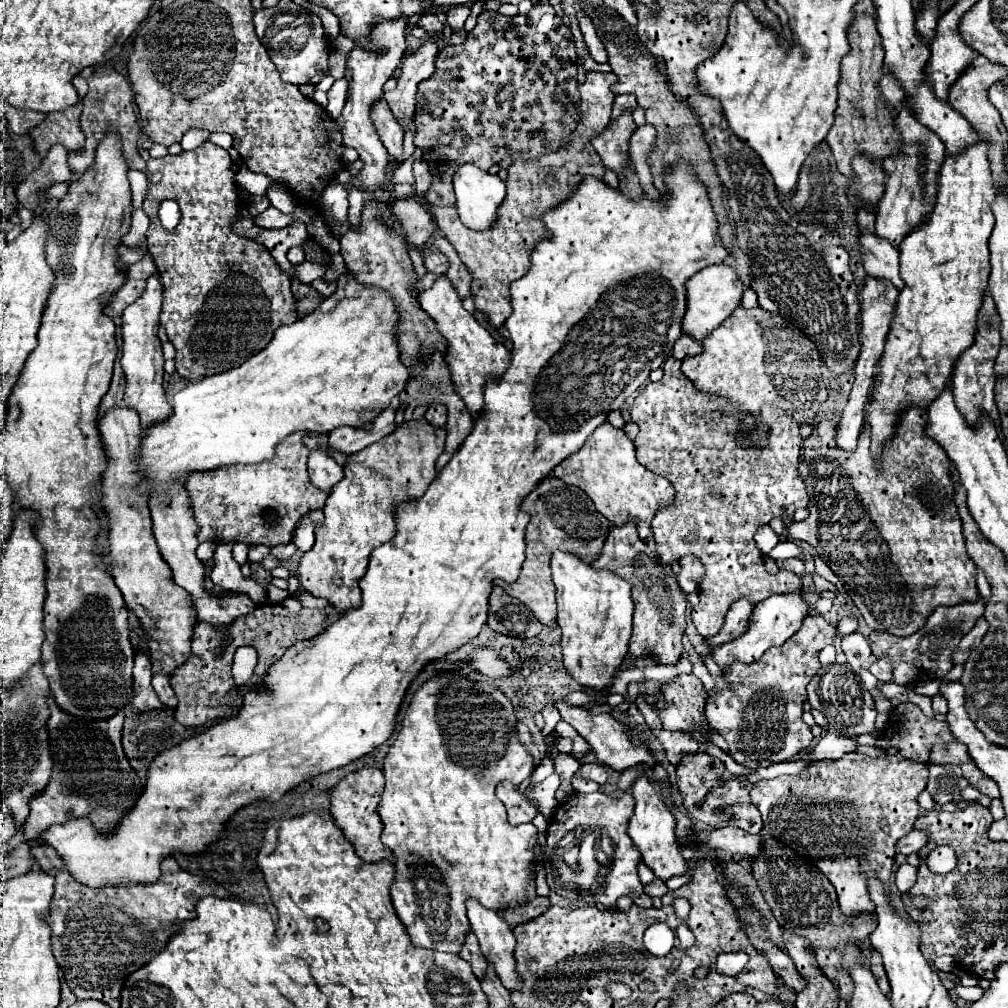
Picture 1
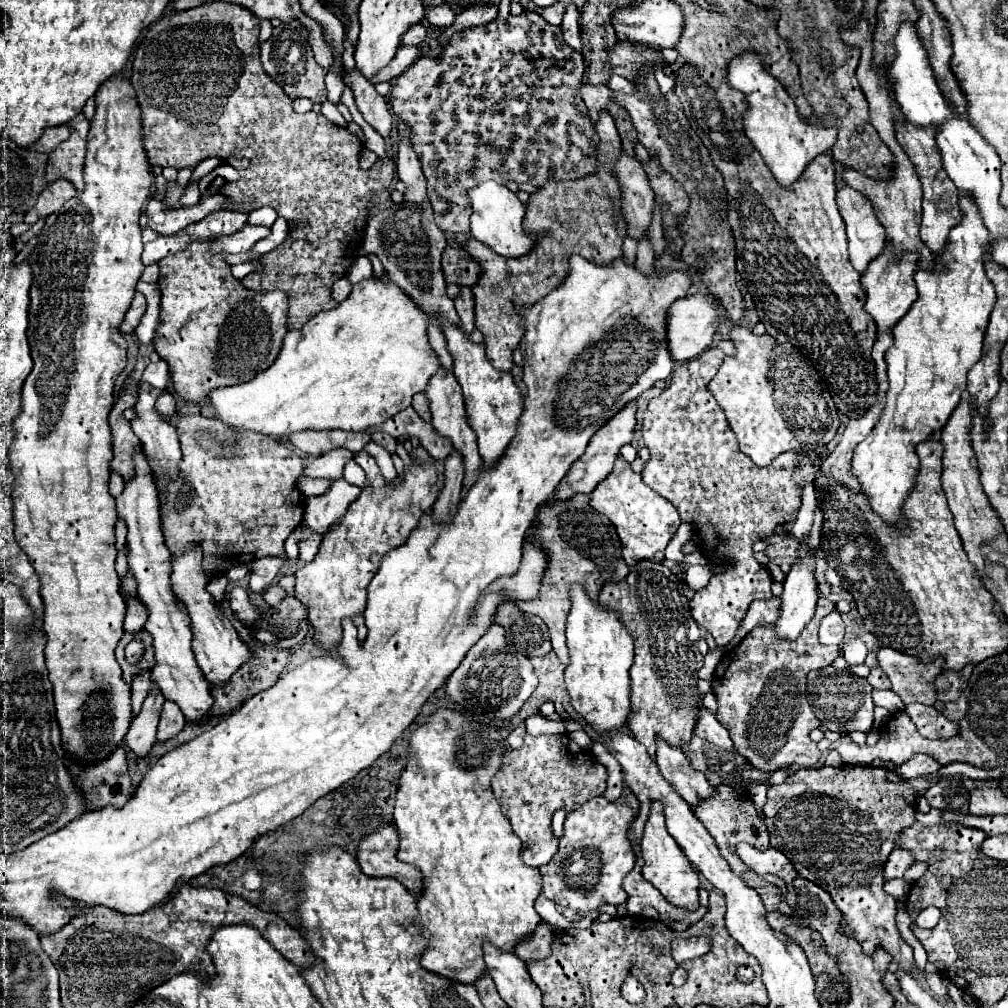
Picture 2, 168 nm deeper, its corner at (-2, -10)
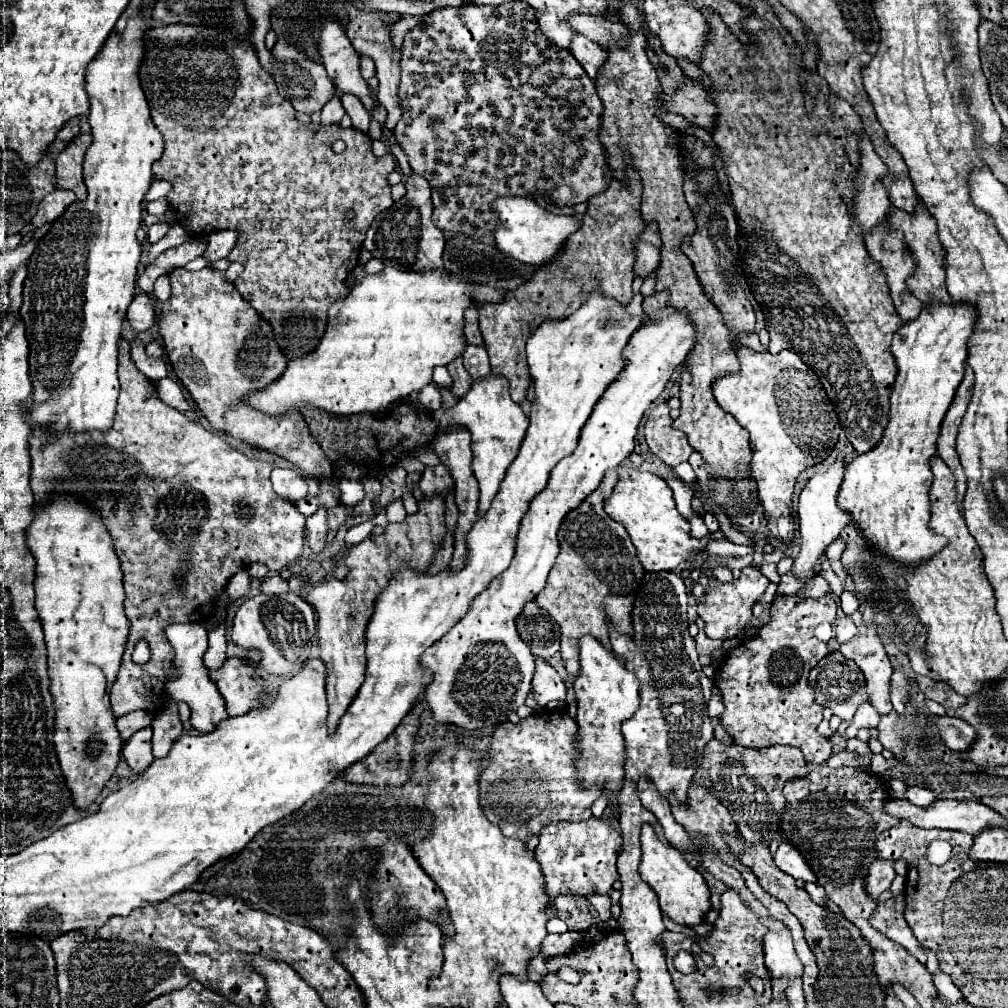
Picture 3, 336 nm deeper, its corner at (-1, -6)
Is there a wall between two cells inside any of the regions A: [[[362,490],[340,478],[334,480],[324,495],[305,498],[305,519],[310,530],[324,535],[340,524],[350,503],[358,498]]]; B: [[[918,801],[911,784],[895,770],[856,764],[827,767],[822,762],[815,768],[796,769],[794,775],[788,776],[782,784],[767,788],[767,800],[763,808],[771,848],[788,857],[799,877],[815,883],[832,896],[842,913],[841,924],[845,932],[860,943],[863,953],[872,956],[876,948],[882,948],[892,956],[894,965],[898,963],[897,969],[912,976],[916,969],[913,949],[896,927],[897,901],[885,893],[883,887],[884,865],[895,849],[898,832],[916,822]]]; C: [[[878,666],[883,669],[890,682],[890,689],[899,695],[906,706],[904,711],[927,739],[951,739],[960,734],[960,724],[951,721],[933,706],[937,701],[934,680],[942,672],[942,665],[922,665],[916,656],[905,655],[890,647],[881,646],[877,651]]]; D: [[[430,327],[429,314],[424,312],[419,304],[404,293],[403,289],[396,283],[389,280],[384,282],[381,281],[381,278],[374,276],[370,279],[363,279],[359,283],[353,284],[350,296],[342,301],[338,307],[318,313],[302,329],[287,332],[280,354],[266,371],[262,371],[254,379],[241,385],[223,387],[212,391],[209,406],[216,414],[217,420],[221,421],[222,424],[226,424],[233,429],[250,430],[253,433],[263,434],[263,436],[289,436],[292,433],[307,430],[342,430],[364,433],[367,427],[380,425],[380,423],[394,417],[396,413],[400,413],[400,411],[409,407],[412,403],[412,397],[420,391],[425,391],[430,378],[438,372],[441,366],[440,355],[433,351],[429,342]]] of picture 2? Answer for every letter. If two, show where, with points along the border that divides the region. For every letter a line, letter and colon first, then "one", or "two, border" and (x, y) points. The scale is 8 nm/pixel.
A: one
B: one
C: two, border (905, 705), (911, 702), (920, 702), (932, 706)
D: one

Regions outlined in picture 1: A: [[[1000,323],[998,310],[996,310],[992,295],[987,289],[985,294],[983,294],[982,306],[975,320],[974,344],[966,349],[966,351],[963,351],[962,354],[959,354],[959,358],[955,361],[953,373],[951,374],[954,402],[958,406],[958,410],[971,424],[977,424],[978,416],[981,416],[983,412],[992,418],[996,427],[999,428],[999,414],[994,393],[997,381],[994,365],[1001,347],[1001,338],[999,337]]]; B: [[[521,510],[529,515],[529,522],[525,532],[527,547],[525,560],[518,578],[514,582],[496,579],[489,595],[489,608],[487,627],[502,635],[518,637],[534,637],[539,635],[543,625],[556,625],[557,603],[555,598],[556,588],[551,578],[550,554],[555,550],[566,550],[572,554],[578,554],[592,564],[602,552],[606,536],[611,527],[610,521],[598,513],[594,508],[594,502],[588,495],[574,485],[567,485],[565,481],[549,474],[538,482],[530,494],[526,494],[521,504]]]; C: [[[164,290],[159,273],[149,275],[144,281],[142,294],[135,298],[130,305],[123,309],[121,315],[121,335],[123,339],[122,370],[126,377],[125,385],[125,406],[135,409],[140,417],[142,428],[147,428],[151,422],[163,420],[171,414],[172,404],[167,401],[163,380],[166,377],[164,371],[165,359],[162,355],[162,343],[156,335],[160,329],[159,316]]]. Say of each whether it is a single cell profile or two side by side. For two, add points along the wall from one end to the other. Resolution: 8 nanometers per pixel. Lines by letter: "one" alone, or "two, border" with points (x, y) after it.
A: one
B: two, border (493, 584), (498, 584), (517, 598), (543, 624)
C: one

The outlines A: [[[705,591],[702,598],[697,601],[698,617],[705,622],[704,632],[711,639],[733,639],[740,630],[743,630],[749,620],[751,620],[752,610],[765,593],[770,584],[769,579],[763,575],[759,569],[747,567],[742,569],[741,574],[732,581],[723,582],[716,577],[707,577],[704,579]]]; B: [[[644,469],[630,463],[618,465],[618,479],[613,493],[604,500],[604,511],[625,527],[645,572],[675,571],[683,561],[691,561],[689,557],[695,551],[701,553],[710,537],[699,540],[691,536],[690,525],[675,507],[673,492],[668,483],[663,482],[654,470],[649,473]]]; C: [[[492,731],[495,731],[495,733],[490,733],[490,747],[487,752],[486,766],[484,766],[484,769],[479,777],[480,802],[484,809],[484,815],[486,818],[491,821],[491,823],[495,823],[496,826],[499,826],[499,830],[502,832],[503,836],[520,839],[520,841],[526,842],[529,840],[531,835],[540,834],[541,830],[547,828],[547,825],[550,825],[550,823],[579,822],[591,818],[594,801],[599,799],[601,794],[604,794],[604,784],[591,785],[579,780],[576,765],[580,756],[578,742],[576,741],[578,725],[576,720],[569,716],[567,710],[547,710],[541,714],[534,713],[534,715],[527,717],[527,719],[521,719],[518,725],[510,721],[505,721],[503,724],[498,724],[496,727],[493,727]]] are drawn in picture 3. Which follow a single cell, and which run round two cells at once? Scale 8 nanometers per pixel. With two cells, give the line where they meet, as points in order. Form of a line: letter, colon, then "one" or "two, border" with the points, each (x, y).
A: one
B: one
C: one

